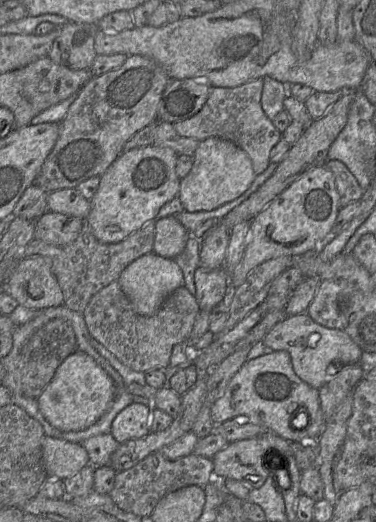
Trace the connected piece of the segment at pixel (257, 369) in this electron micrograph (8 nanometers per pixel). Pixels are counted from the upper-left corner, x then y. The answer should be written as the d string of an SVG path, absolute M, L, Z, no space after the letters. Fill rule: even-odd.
M285 350L273 351L257 358L247 360L240 370L230 380L224 394L211 408L212 419L215 424L246 416L252 422L262 425L291 443L305 443L308 437L306 430L298 427L302 420L311 413L314 423L314 437L310 442L317 442L325 430L325 419L320 408L319 389L315 389L300 379L294 372L290 354Z

